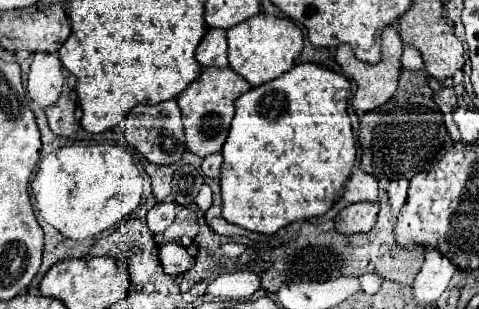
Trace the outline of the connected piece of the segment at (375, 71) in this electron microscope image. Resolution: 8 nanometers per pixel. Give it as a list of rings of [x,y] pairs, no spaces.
[[[387,26],[381,34],[381,62],[379,64],[365,64],[361,60],[357,60],[349,44],[341,44],[335,50],[335,62],[343,68],[345,74],[351,74],[351,78],[357,82],[357,92],[351,98],[351,104],[355,110],[369,112],[369,110],[385,104],[393,96],[393,92],[397,90],[397,78],[401,72],[401,60],[399,60],[401,50],[403,50],[403,42],[401,42],[395,26]]]

